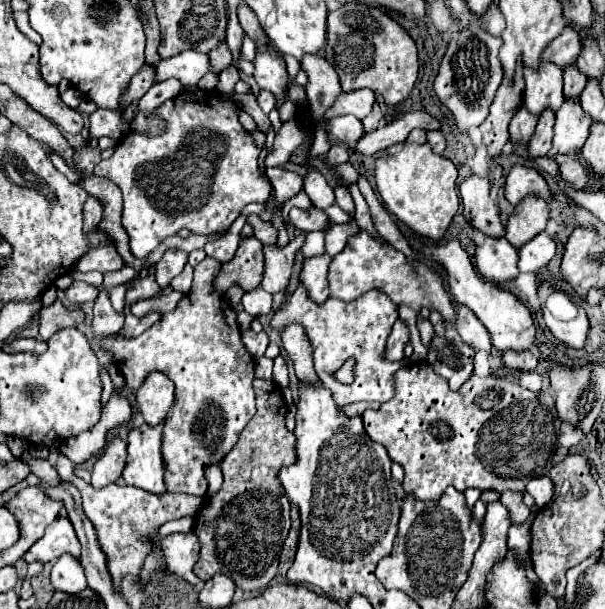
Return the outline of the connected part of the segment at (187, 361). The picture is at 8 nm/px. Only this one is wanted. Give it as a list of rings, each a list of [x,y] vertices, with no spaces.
[[[205,257],[195,267],[193,287],[179,301],[177,309],[165,313],[143,335],[103,341],[103,347],[109,349],[115,363],[119,363],[131,391],[137,391],[153,371],[165,373],[175,383],[177,397],[169,421],[165,421],[161,449],[165,453],[165,465],[169,467],[165,479],[169,493],[191,493],[203,497],[207,491],[203,467],[217,463],[221,459],[217,455],[227,455],[255,415],[255,395],[251,387],[255,363],[241,341],[241,329],[235,321],[237,313],[217,295],[217,291],[213,291],[213,279],[219,267],[221,263]]]

